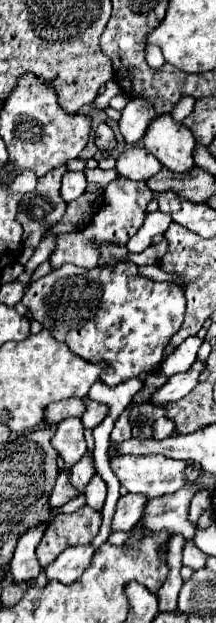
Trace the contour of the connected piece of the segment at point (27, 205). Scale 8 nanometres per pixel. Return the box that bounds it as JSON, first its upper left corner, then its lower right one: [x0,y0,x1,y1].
[18,166,68,248]

